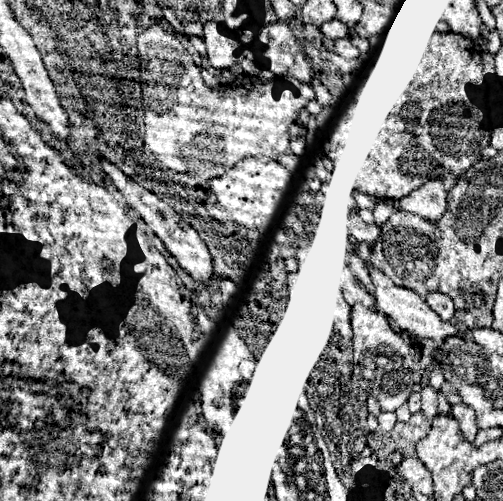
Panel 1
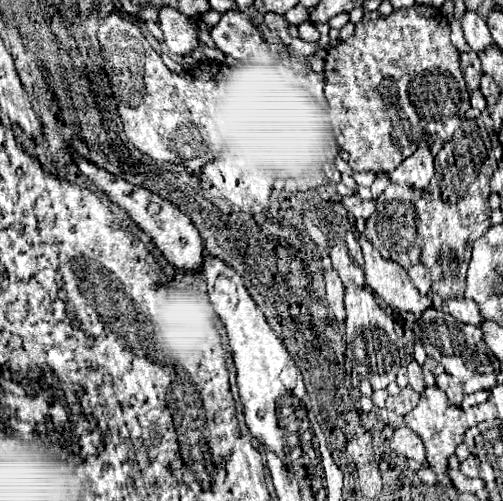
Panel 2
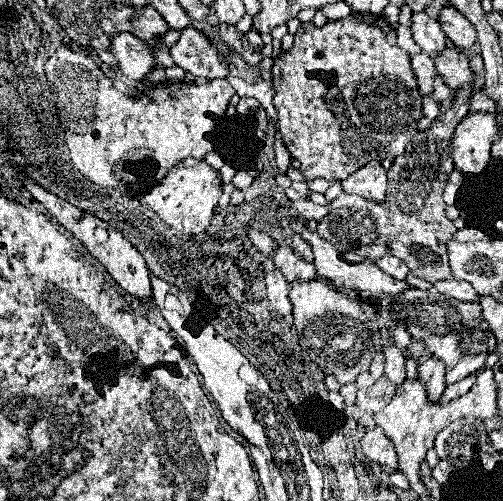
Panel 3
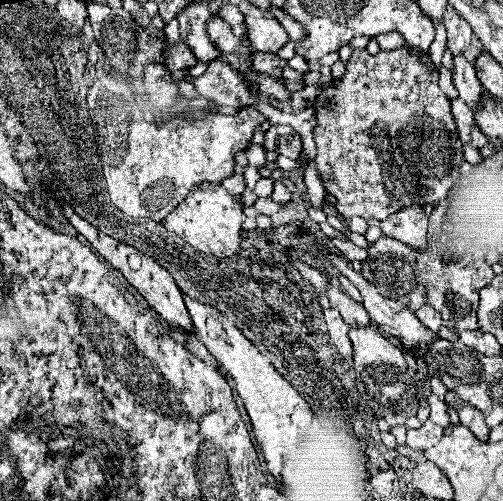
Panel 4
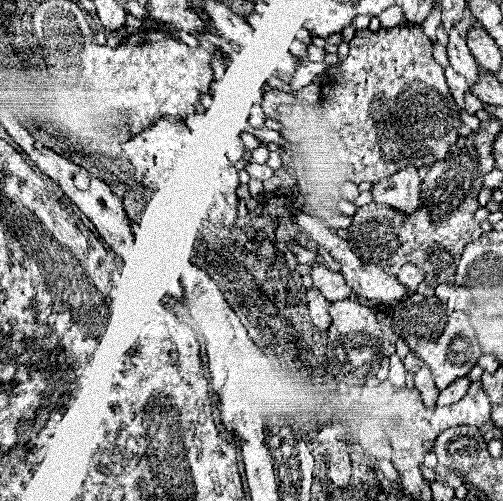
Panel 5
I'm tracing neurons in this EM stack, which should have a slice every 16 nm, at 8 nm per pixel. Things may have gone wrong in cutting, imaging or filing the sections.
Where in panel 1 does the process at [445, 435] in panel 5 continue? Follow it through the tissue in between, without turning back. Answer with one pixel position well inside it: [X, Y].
[502, 484]

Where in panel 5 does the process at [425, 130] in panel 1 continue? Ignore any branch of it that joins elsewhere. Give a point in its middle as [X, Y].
[388, 107]

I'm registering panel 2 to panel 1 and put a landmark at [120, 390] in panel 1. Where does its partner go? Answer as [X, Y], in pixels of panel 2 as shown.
[110, 384]

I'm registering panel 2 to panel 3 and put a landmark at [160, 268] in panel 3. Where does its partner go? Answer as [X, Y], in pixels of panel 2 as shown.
[218, 243]

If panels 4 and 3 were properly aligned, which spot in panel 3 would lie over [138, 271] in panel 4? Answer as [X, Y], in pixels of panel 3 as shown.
[105, 246]

